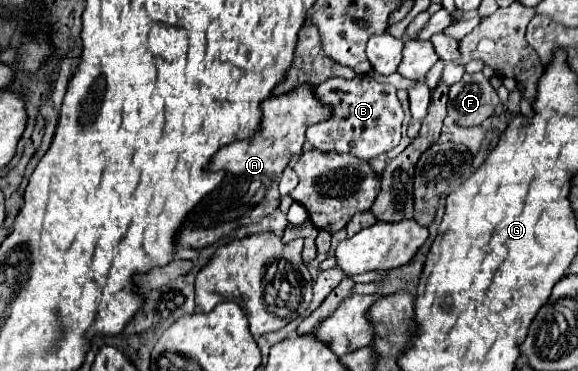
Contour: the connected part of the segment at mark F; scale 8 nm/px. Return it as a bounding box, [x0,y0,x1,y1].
[448,73,500,127]

